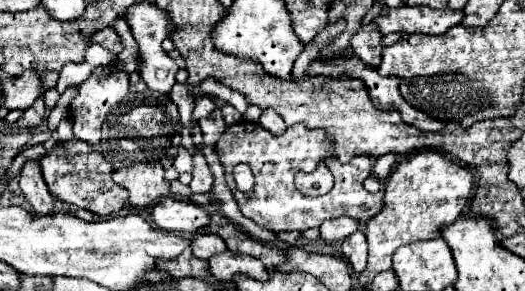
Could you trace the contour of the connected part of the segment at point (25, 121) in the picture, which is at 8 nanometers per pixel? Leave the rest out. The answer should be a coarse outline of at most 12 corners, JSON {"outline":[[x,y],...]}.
{"outline":[[43,99],[23,111],[17,125],[35,127],[45,117]]}

